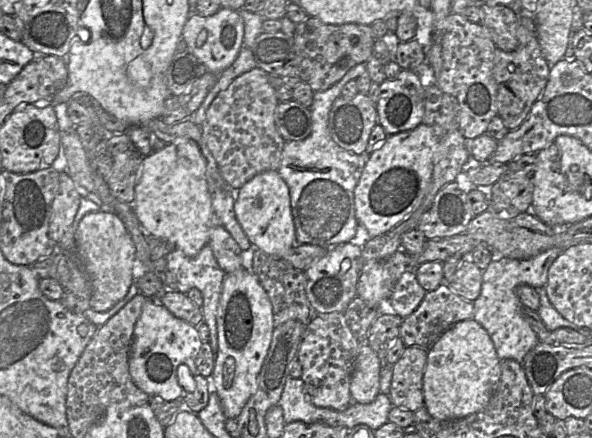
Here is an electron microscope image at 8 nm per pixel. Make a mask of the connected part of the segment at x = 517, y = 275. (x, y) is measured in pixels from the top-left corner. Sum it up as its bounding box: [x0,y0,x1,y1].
[472,247,562,366]

